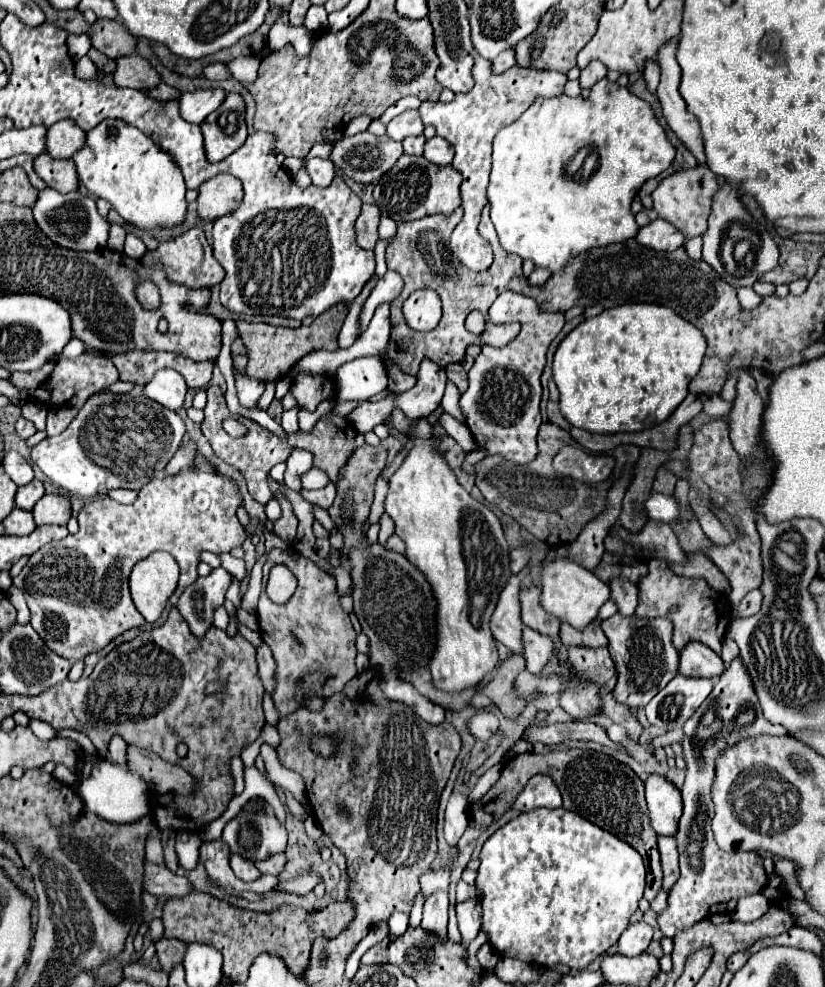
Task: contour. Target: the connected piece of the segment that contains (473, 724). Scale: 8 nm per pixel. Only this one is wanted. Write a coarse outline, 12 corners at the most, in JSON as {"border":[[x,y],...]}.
{"border":[[479,711],[469,721],[469,731],[487,741],[497,731],[499,719]]}

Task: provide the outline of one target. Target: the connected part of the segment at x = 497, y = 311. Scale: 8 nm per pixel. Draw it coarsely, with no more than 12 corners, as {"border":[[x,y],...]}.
{"border":[[505,291],[491,321],[519,321],[481,345],[459,405],[477,447],[537,457],[547,347],[561,313]]}

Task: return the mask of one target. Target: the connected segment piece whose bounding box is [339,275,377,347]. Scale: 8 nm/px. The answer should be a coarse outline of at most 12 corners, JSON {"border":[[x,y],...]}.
{"border":[[377,277],[369,279],[363,293],[351,303],[339,345],[351,347],[359,333],[359,315]]}

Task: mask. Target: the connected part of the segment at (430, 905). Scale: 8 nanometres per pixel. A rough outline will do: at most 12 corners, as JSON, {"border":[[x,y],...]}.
{"border":[[433,893],[423,907],[421,927],[447,937],[449,899]]}

